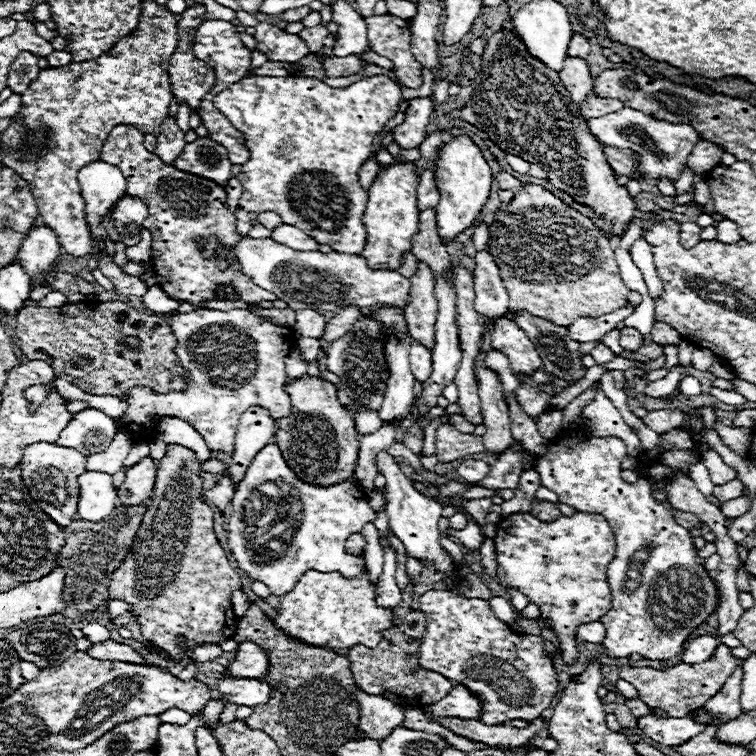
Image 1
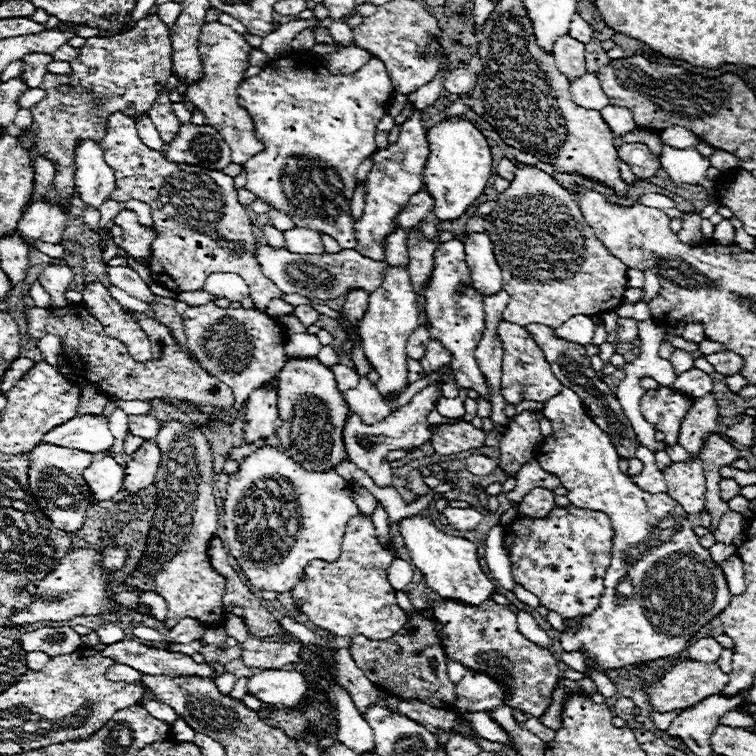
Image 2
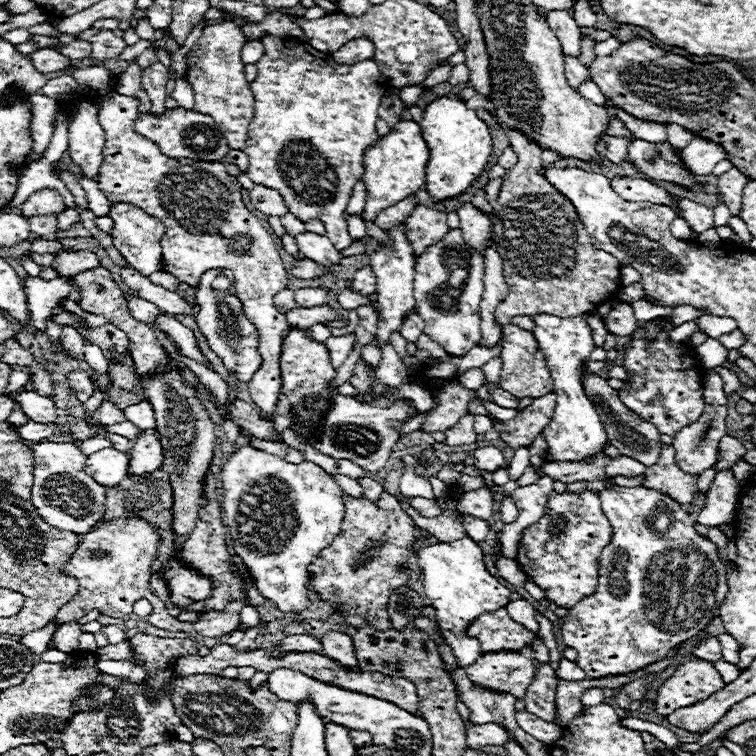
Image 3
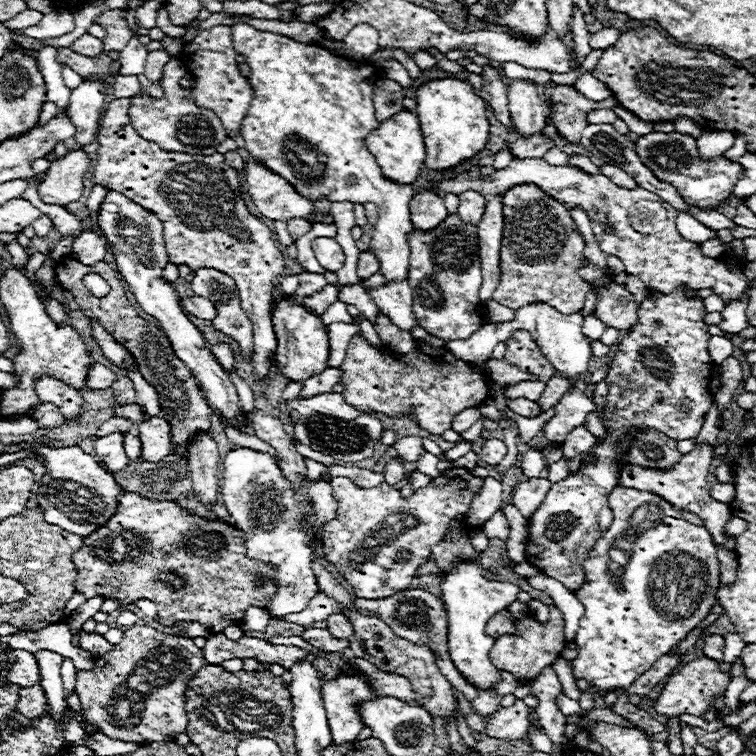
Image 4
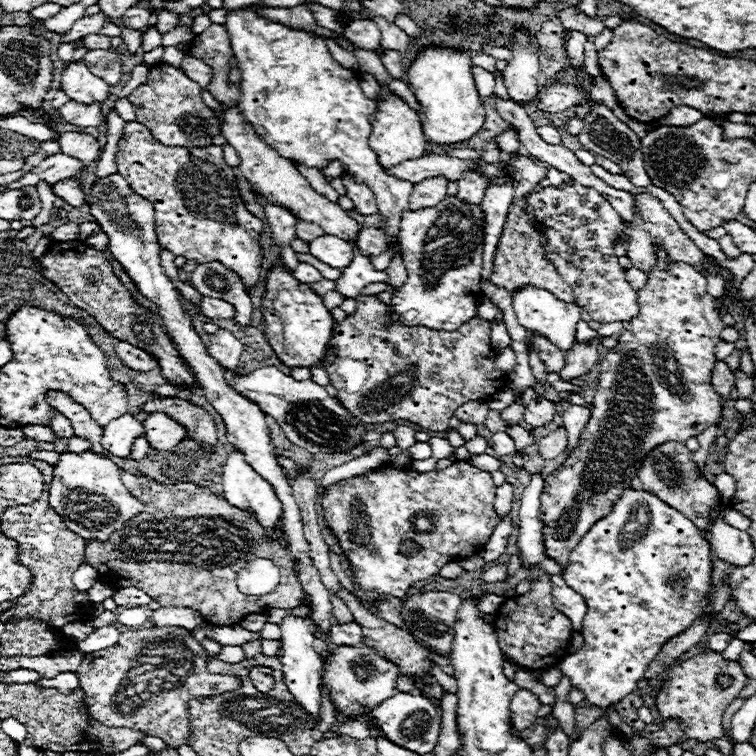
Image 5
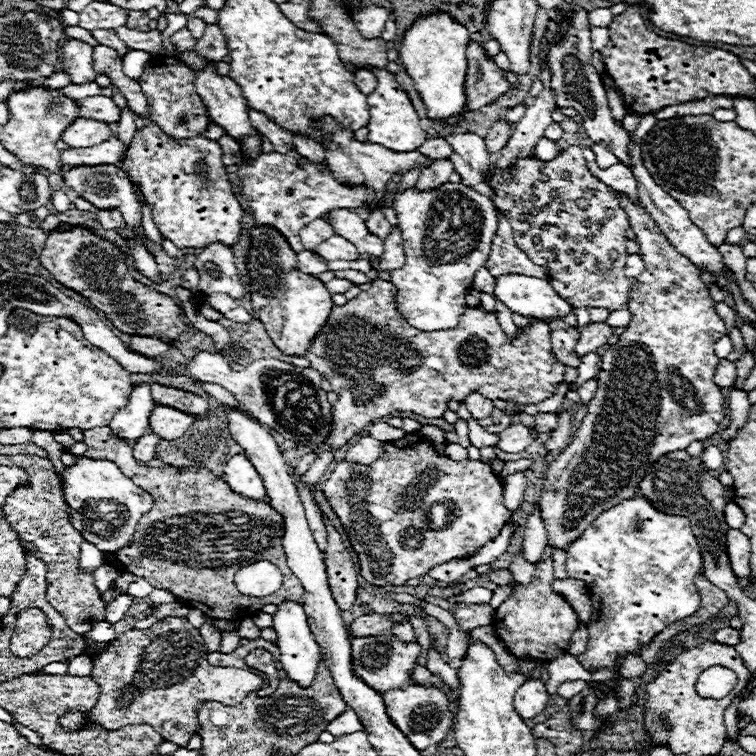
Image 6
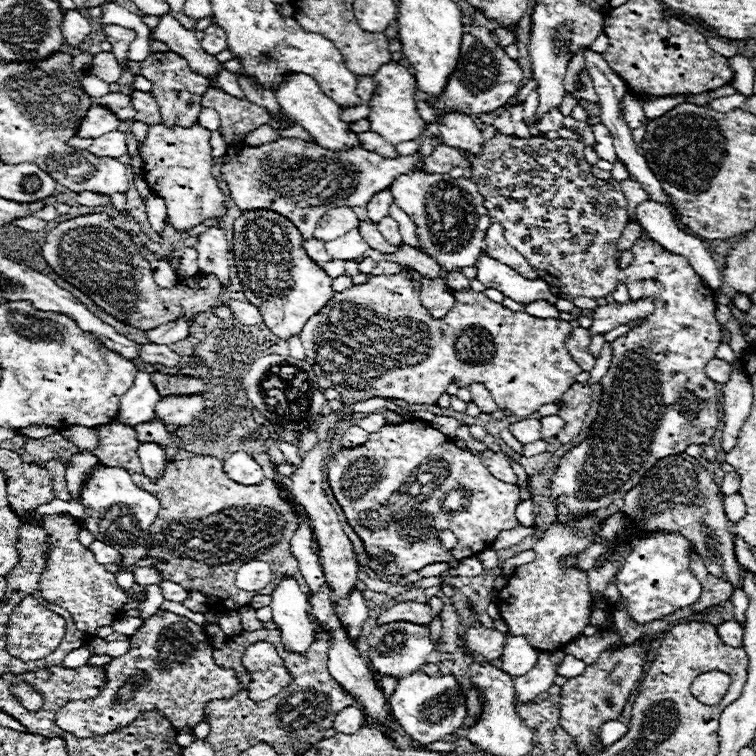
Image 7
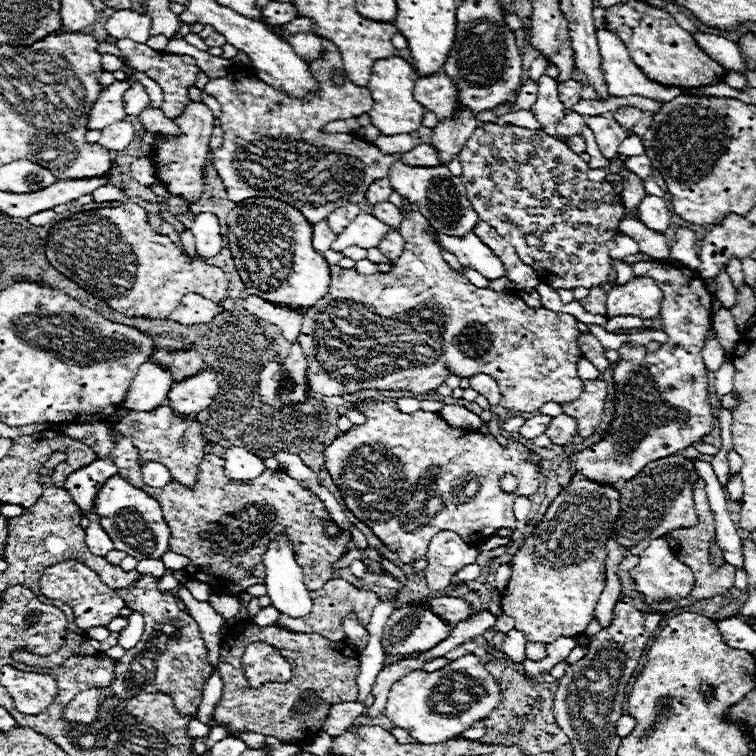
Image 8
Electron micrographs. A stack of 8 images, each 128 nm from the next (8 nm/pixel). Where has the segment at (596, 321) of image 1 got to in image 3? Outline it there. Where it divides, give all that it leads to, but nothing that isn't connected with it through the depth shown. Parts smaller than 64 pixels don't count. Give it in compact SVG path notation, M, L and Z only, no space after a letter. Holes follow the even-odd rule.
M536 314L532 316L532 320L536 324L534 326L536 342L544 352L558 396L552 420L542 432L548 444L548 460L584 460L588 456L594 456L596 452L602 452L606 444L606 432L594 404L590 402L582 386L582 372L586 368L590 352L594 350L592 332L584 316L558 318L552 314ZM610 486L602 490L600 500L612 526L612 542L600 554L598 586L592 596L584 596L572 608L570 616L560 622L562 640L578 652L576 662L588 678L632 674L662 660L670 650L696 636L714 616L718 616L720 600L724 600L728 592L726 566L718 558L716 544L694 530L690 514L676 504L676 500L650 488L624 486ZM616 550L624 550L622 560L614 560ZM616 564L624 568L624 578L614 578L612 572L616 570Z

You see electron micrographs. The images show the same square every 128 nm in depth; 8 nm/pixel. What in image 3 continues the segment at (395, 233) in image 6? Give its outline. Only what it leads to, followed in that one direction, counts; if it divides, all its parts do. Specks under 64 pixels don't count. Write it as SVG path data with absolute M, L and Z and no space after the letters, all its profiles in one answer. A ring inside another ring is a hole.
M412 310L412 312L404 318L400 332L402 332L402 336L404 336L408 342L416 342L418 336L422 334L422 328L424 328L424 322L422 322L420 316Z

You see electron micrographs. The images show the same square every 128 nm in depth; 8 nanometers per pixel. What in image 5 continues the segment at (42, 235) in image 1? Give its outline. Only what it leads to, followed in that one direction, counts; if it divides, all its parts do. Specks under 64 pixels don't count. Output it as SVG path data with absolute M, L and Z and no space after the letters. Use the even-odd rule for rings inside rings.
M64 132L58 138L60 150L68 152L68 156L80 156L84 164L92 164L100 158L100 144L96 136L84 132ZM62 180L62 182L54 184L52 190L54 190L56 196L64 198L64 200L66 200L70 206L74 206L74 208L80 208L80 206L86 204L84 192L82 192L82 188L80 188L80 184L78 184L76 180Z

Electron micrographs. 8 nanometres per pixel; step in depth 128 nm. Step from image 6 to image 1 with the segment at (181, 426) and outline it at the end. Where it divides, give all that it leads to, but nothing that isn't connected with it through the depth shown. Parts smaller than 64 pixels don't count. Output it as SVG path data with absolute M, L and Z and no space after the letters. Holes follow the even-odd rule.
M150 456L130 466L126 470L126 480L118 488L120 502L124 506L136 506L136 504L142 504L142 500L146 498L152 498L156 470L158 470L158 462L154 462Z

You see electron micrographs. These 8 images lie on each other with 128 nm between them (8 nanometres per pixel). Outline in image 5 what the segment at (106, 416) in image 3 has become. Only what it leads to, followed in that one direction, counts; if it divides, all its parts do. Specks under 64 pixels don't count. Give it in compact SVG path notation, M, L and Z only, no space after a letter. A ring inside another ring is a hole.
M154 396L146 404L142 404L142 412L168 412L168 416L180 420L188 428L188 438L194 438L204 444L204 448L216 444L216 426L212 416L186 400L180 398L158 398Z

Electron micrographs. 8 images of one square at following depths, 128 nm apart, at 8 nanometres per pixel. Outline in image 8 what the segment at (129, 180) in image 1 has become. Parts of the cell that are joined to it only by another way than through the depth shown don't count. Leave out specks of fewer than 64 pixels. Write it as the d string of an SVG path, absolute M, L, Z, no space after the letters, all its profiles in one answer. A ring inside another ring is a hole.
M188 102L184 112L176 118L176 124L184 128L184 136L172 138L168 136L166 142L156 146L156 152L152 156L152 164L156 168L156 176L166 184L166 190L174 196L182 196L186 202L184 206L190 206L200 194L202 194L202 172L204 162L208 158L208 142L214 126L212 110L204 102Z

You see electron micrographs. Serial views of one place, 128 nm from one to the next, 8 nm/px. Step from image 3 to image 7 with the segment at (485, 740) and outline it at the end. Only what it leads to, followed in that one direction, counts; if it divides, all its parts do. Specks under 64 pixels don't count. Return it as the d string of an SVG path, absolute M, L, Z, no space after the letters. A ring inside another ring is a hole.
M562 648L552 652L540 652L538 664L524 676L514 678L514 690L518 700L536 700L542 692L546 692L554 684L556 668L566 658Z

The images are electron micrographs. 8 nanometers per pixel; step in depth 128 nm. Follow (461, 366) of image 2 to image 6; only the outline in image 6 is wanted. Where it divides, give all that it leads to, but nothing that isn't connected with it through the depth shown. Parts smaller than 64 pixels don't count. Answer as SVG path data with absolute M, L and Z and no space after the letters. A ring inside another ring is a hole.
M446 182L436 190L418 190L418 188L406 188L396 196L394 210L398 214L398 226L402 230L402 242L404 242L404 254L406 264L404 268L390 270L390 280L398 286L396 304L400 304L400 314L416 328L424 332L432 330L444 330L444 328L456 328L460 316L466 308L466 290L472 284L474 272L486 264L490 254L492 236L496 234L498 226L498 212L490 198L482 196L472 186L464 186L462 182L452 184ZM548 412L548 414L536 414L534 416L534 420L536 420L536 424L534 424L534 428L536 428L536 432L552 432L554 428L556 428L556 414L552 414L552 412Z

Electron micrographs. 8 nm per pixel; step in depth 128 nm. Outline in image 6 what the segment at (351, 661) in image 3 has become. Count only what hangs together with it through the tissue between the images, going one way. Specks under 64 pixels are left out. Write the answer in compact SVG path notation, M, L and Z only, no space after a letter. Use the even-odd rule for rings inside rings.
M314 500L318 510L322 512L322 522L328 532L328 544L326 544L326 572L328 572L328 584L334 594L334 600L340 610L350 610L354 600L356 600L356 590L358 590L358 580L356 580L356 570L352 556L348 548L342 542L340 532L336 526L330 522L330 518L324 514L320 504Z

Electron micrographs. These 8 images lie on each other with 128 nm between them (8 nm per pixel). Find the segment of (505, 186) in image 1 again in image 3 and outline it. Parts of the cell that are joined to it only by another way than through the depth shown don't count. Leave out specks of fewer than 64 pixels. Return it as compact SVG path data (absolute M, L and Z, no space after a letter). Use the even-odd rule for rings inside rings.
M508 146L508 148L502 152L502 156L498 158L498 164L500 164L502 168L506 168L506 170L512 168L516 162L518 162L518 156L516 156L516 152L512 150L512 146Z

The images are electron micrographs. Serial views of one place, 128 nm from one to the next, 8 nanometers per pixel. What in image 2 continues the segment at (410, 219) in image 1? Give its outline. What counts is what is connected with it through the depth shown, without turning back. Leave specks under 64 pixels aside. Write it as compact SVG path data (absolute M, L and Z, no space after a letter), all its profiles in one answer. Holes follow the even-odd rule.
M447 69L439 70L436 76L428 84L419 88L416 92L409 94L407 100L414 105L414 114L402 124L398 142L390 144L388 148L376 150L372 154L372 170L366 178L366 200L364 200L364 214L354 224L354 234L358 240L356 252L362 256L368 256L372 260L384 260L384 238L388 232L392 232L394 216L404 208L404 204L422 190L422 170L428 160L428 142L426 142L426 130L422 123L422 115L426 107L431 106L444 89L443 82L447 75Z

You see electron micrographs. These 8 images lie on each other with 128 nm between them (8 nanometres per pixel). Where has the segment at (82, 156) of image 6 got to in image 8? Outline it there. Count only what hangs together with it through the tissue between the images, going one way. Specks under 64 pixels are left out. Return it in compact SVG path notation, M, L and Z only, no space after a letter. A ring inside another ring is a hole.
M120 120L102 130L98 144L104 144L104 148L108 148L108 150L120 152L120 150L126 150L126 146L130 144L130 134L134 134L134 124Z

